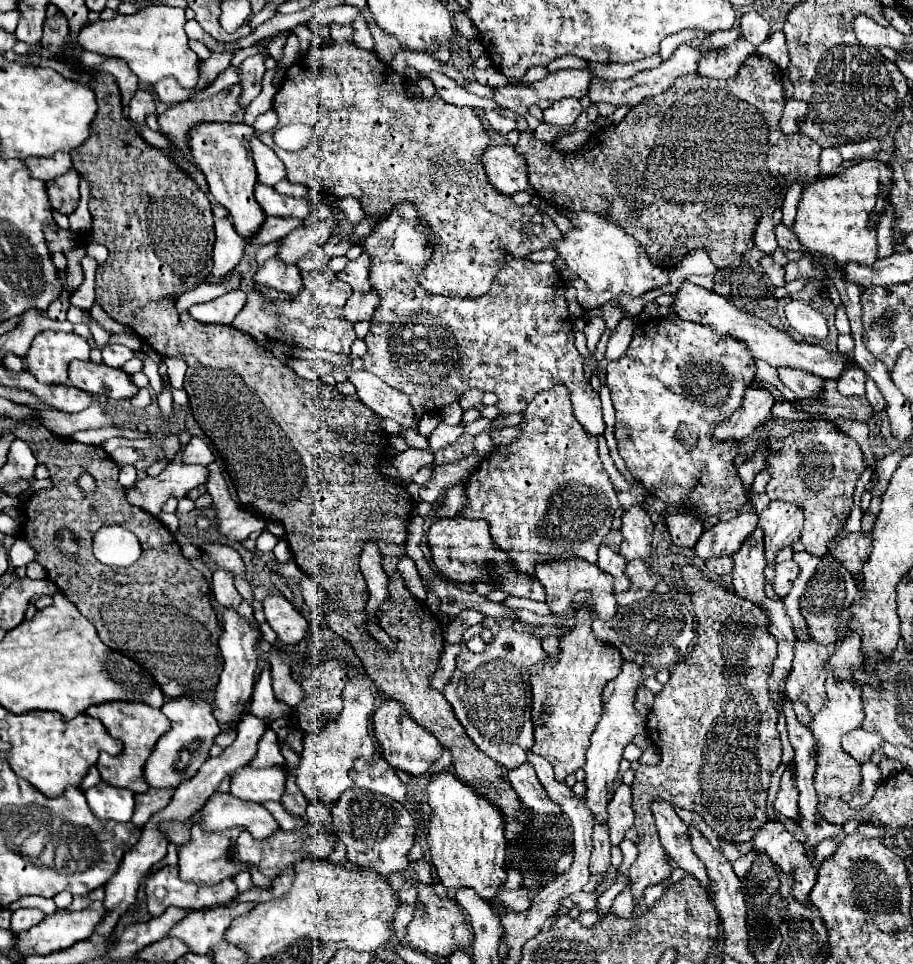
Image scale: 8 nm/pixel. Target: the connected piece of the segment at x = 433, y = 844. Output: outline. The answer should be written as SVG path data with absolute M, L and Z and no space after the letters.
M450 772L434 774L426 790L428 804L434 810L430 818L428 846L440 884L450 890L472 888L482 900L490 902L506 880L506 838L502 814L474 788L460 782Z

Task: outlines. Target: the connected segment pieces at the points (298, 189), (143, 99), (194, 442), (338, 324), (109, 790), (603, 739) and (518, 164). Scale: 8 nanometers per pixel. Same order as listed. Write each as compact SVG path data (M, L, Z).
M283 180L274 185L274 189L280 194L292 196L292 198L304 198L308 194L308 186L294 184L288 180Z
M138 90L134 94L134 98L128 104L128 116L132 122L136 122L138 126L142 126L146 122L146 116L150 116L152 112L156 112L156 104L154 104L154 96L150 92Z
M192 438L184 452L182 452L182 462L186 464L200 464L200 466L208 466L210 462L214 462L214 454L212 450L208 448L208 444L202 440L202 438Z
M328 268L302 272L302 292L298 298L294 298L294 302L282 306L278 306L278 302L272 302L270 306L270 302L266 304L258 292L250 292L246 308L240 312L232 326L248 332L258 342L274 336L284 336L286 340L288 336L290 342L298 342L304 348L324 348L330 352L348 354L352 342L356 340L354 324L350 324L342 314L342 308L350 294L352 288L346 282L338 280L338 276Z
M100 782L84 796L90 810L94 812L94 816L100 816L100 820L130 822L134 810L134 794L130 790L118 790L106 782Z
M624 660L622 664L622 672L610 680L610 684L606 684L604 688L604 712L602 712L602 720L598 722L594 734L592 734L592 744L588 748L586 754L586 784L588 784L588 792L586 792L586 804L590 808L590 812L594 814L596 820L606 820L606 806L608 806L608 786L614 784L616 776L618 776L618 766L622 760L622 750L632 742L632 738L636 734L646 732L646 716L638 714L634 708L636 702L636 690L640 686L640 678L642 678L642 666L638 664L628 664Z
M504 144L488 148L482 154L482 166L486 178L490 180L490 186L496 192L502 192L504 196L512 196L520 190L534 194L534 188L530 188L526 176L526 160L514 150L514 146Z

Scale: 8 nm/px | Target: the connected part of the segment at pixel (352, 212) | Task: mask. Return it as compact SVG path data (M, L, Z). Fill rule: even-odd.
M324 196L324 198L326 198L328 204L336 204L338 208L342 208L352 224L358 224L366 216L362 212L362 204L356 198L336 198L336 196Z

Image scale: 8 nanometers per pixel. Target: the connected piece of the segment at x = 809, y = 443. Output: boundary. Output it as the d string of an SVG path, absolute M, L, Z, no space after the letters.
M778 420L774 426L762 426L760 434L760 440L766 442L768 452L766 470L772 472L772 480L766 486L768 498L792 500L802 504L802 544L806 546L806 552L824 556L828 552L828 540L842 530L846 518L850 516L856 482L866 468L856 440L850 436L842 436L842 432L836 432L834 426L810 426L808 422L800 420Z

